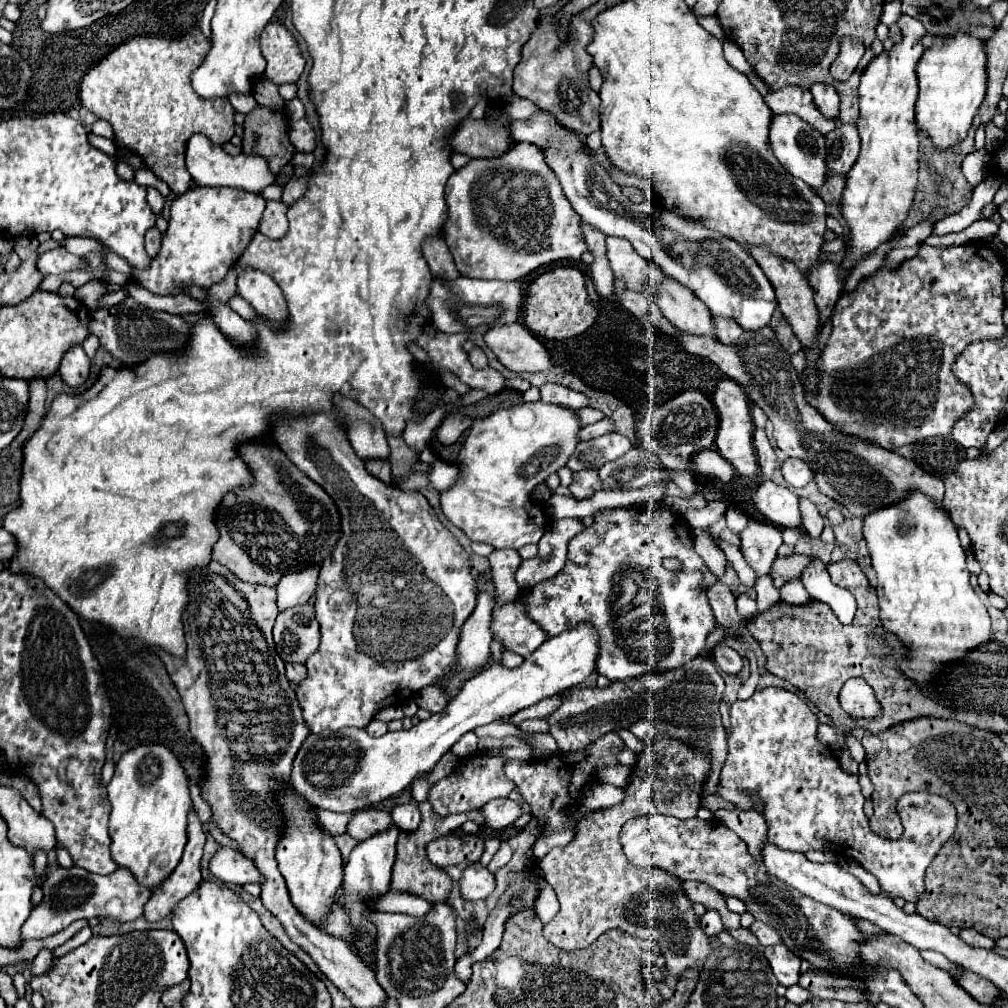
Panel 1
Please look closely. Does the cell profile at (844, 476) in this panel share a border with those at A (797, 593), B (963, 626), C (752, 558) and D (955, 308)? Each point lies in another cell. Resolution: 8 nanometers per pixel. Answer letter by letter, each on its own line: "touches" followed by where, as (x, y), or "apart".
A: apart
B: touches (901, 500)
C: apart
D: touches (843, 432)

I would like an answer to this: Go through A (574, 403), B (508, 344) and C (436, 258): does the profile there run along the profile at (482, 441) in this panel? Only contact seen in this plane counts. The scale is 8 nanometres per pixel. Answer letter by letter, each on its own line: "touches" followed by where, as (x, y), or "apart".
A: touches (557, 404)
B: apart
C: apart

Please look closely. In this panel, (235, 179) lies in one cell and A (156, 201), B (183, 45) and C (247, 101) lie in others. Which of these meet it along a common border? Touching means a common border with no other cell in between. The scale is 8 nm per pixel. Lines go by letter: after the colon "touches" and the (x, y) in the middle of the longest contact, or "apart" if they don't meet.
A: apart
B: touches (185, 149)
C: apart

